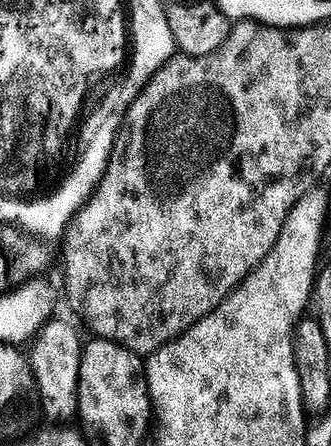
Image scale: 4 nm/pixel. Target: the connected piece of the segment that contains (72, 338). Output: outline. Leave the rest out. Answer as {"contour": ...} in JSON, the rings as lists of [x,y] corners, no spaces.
{"contour":[[[46,322],[29,353],[31,367],[38,382],[41,413],[53,425],[65,425],[78,416],[79,377],[82,359],[83,341],[80,341],[76,329],[67,323]]]}

